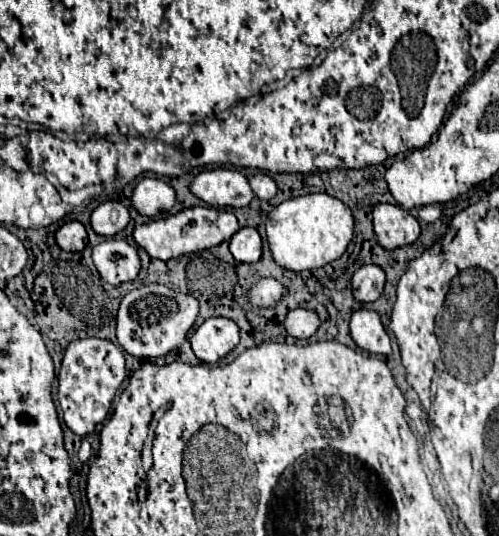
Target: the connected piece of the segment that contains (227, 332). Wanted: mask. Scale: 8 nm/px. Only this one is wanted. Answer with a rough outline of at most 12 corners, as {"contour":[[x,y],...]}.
{"contour":[[206,319],[190,337],[194,355],[208,365],[238,345],[238,325]]}

